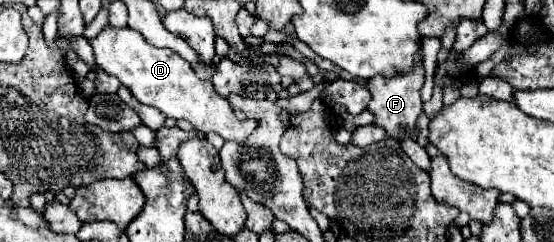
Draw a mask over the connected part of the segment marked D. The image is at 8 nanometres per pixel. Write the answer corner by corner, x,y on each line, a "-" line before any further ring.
105,26
93,40
89,40
89,44
93,46
97,66
105,74
119,78
119,82
127,86
129,92
141,104
153,106
169,118
177,120
183,118
205,134
217,132
225,140
235,140
235,142
243,142
243,138
247,138
247,134
251,134
259,124
255,120
243,120
243,122
237,120
233,108
225,98
221,98
215,92
211,80
197,78
195,70
191,68
189,62
185,62
185,58
181,58
177,52
169,48
151,46
141,32
129,26
127,28

